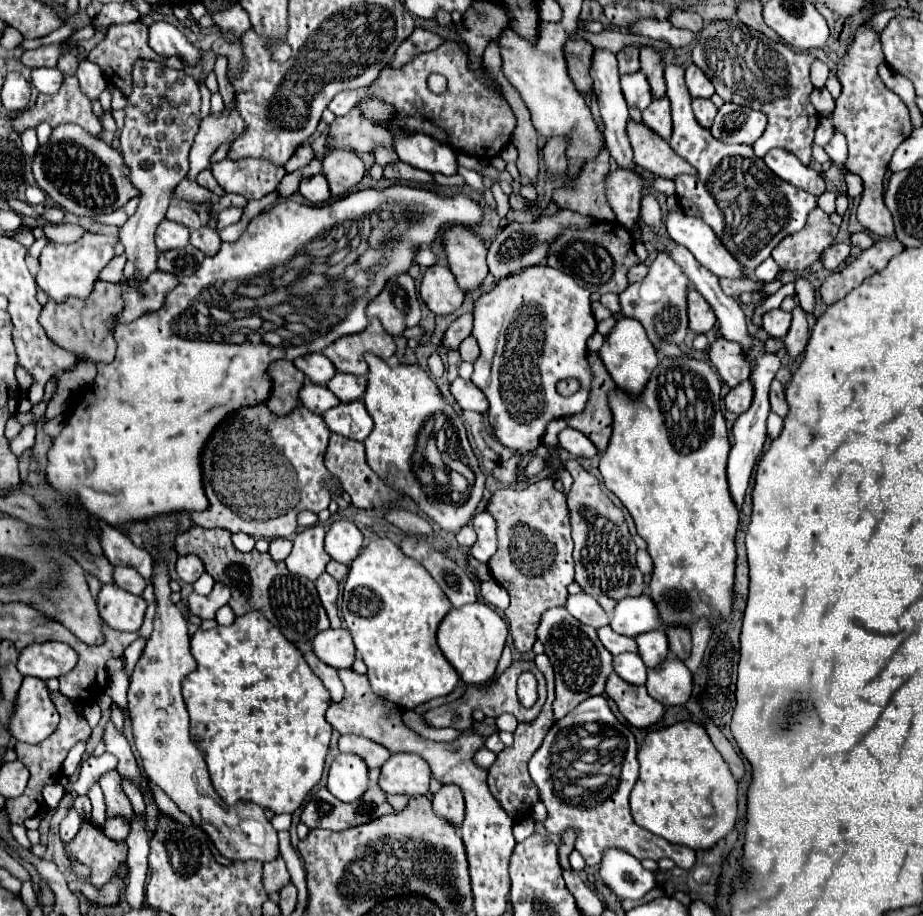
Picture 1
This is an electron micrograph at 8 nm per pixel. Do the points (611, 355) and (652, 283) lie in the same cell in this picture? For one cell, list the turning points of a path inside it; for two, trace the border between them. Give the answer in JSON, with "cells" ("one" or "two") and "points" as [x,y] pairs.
{"cells":"two","points":[[619,316],[633,317],[636,318],[636,321],[642,322],[647,338],[649,338],[658,351]]}

